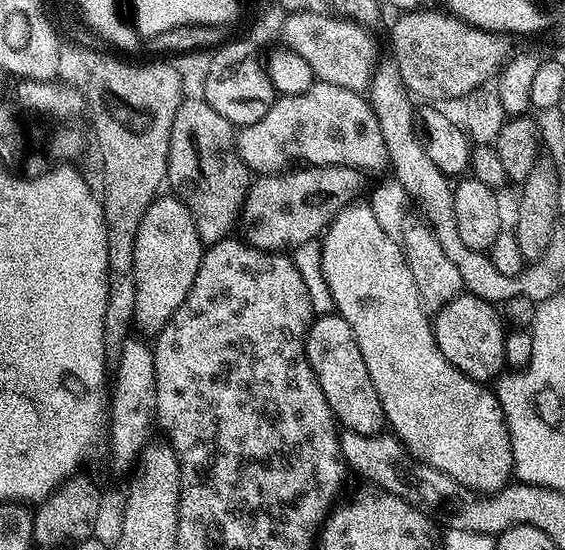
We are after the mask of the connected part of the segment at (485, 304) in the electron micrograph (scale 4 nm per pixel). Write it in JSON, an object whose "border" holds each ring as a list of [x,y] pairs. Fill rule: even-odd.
{"border":[[[463,294],[437,309],[433,317],[432,327],[436,346],[440,346],[440,354],[444,354],[444,358],[448,358],[448,362],[452,362],[456,370],[468,374],[468,378],[473,380],[493,381],[507,367],[504,354],[507,329],[502,328],[497,310],[499,309],[493,303]]]}

